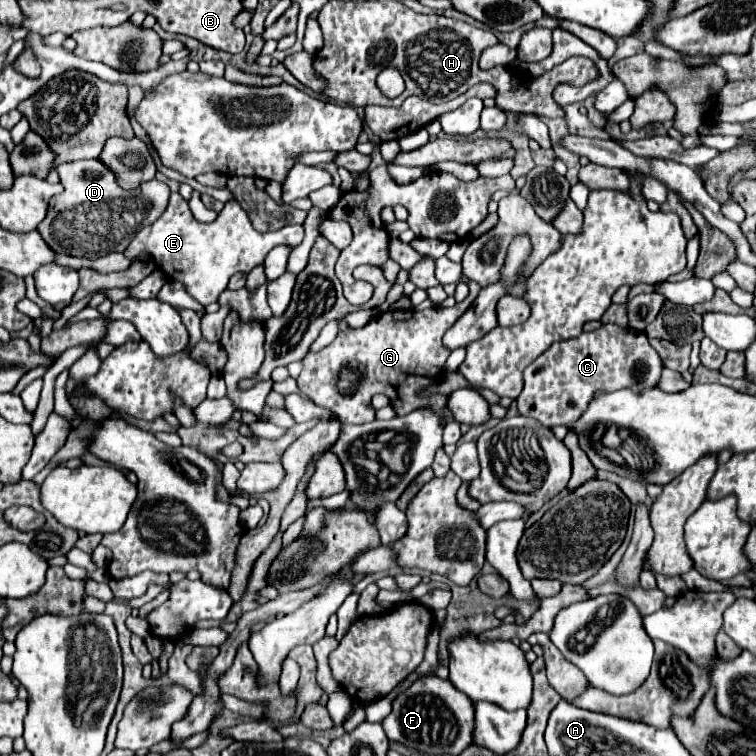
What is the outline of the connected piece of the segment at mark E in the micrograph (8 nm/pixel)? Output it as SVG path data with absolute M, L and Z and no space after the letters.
M173 192L169 196L169 206L167 210L163 212L163 216L153 222L151 226L145 226L141 232L137 232L137 236L131 240L129 248L123 252L125 256L129 256L131 260L137 258L137 256L149 256L153 258L153 262L163 268L165 276L169 280L177 280L185 286L187 294L191 298L195 298L201 306L207 306L211 302L217 302L217 296L227 288L227 282L229 278L235 274L235 272L251 272L253 266L257 264L263 264L265 256L269 254L271 248L279 246L279 244L289 244L289 246L299 246L301 240L304 238L304 228L303 225L286 225L277 230L277 232L267 232L267 234L261 234L261 232L255 232L251 228L251 222L247 220L247 214L245 210L239 206L239 202L235 198L231 198L229 202L225 202L225 208L217 214L217 220L209 222L209 224L201 224L197 220L191 218L191 212L189 212L189 206L187 202L183 200L181 194Z

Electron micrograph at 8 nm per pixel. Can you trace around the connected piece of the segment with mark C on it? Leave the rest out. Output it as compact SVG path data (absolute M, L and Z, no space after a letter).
M603 324L593 332L553 344L547 352L533 360L533 364L525 368L525 388L515 402L519 414L531 416L547 428L571 428L599 392L613 392L621 388L643 392L655 388L661 378L661 370L661 358L651 348L645 332L617 324Z

